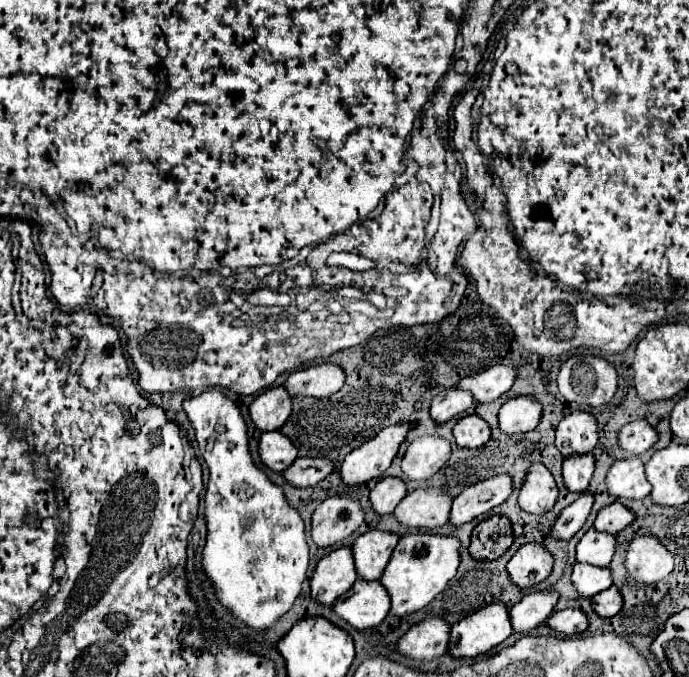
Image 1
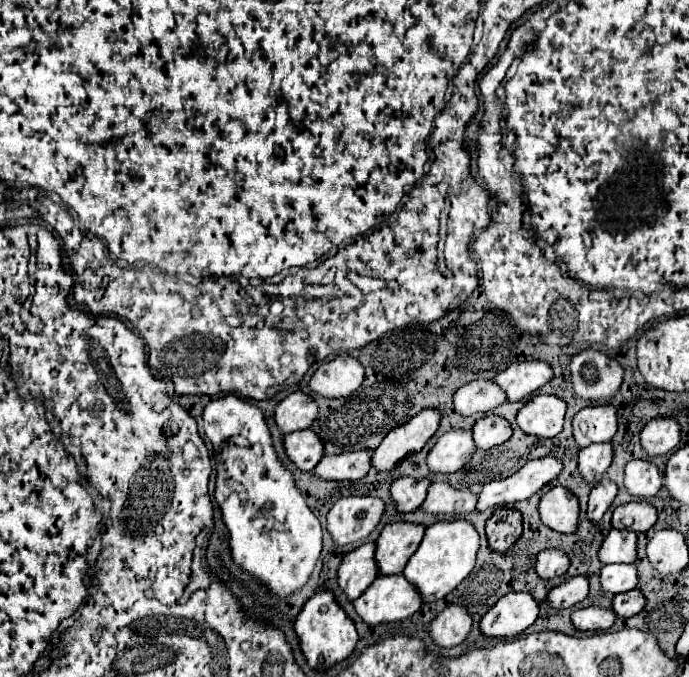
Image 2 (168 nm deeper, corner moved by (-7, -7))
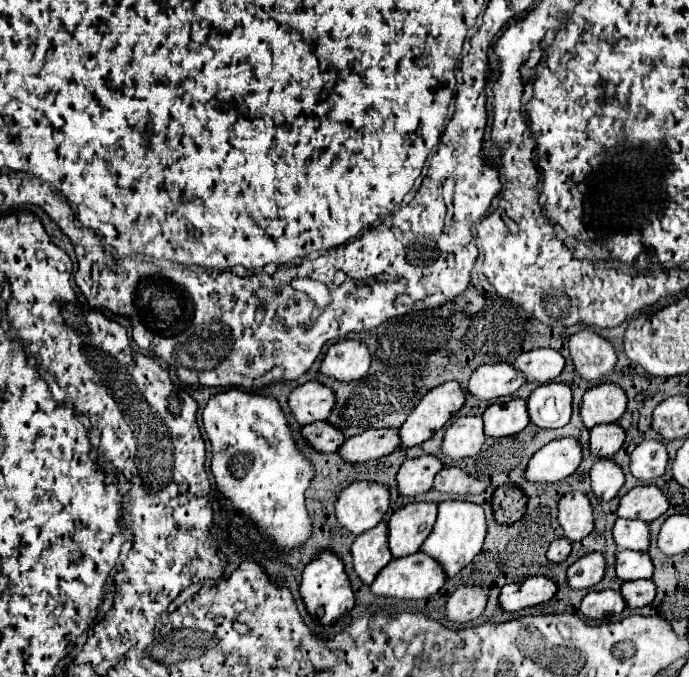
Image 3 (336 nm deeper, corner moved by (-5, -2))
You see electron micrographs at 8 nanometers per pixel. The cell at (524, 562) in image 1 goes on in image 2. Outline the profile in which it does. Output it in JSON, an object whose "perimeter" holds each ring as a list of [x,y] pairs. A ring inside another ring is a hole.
{"perimeter":[[[546,549],[538,555],[538,561],[536,561],[536,573],[542,579],[562,577],[568,571],[568,567],[570,567],[570,559],[560,549]]]}

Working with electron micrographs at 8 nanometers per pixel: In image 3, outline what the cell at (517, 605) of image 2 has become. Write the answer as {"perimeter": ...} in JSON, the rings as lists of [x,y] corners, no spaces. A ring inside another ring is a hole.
{"perimeter":[[[534,576],[522,584],[506,584],[500,590],[498,604],[504,612],[518,612],[528,606],[538,606],[548,602],[556,592],[556,584],[544,576]]]}

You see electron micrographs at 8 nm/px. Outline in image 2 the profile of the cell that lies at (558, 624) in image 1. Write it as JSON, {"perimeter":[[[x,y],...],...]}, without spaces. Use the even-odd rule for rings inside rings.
{"perimeter":[[[602,607],[578,609],[572,615],[574,627],[582,631],[606,631],[614,625],[614,621],[616,621],[616,613],[612,609],[602,609]]]}

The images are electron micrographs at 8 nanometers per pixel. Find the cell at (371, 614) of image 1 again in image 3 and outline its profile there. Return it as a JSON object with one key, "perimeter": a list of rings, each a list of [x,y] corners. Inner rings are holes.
{"perimeter":[[[416,552],[390,560],[370,584],[370,592],[396,600],[424,600],[434,596],[444,582],[446,578],[440,564],[430,556]]]}

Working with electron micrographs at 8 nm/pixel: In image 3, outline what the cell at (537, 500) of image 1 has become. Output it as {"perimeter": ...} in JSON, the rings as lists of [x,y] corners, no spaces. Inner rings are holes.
{"perimeter":[[[568,492],[558,500],[558,522],[568,540],[582,540],[592,532],[592,506],[582,492]]]}

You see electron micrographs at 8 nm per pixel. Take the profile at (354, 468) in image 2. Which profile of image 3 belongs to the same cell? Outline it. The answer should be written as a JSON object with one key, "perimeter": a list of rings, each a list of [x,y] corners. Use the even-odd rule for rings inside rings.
{"perimeter":[[[382,428],[382,430],[368,430],[354,438],[348,438],[338,452],[340,456],[344,456],[344,460],[358,464],[388,456],[398,448],[398,444],[400,444],[398,430]]]}

